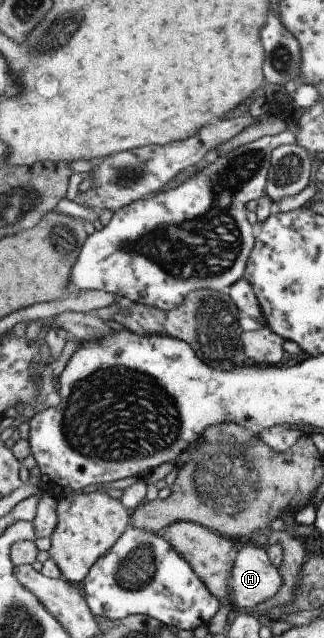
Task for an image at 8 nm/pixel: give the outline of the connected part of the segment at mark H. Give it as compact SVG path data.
M251 541L247 543L235 542L235 556L230 568L230 602L234 610L250 609L257 603L271 598L281 585L281 577L278 575L277 567L274 567L265 552L265 546L258 546Z

